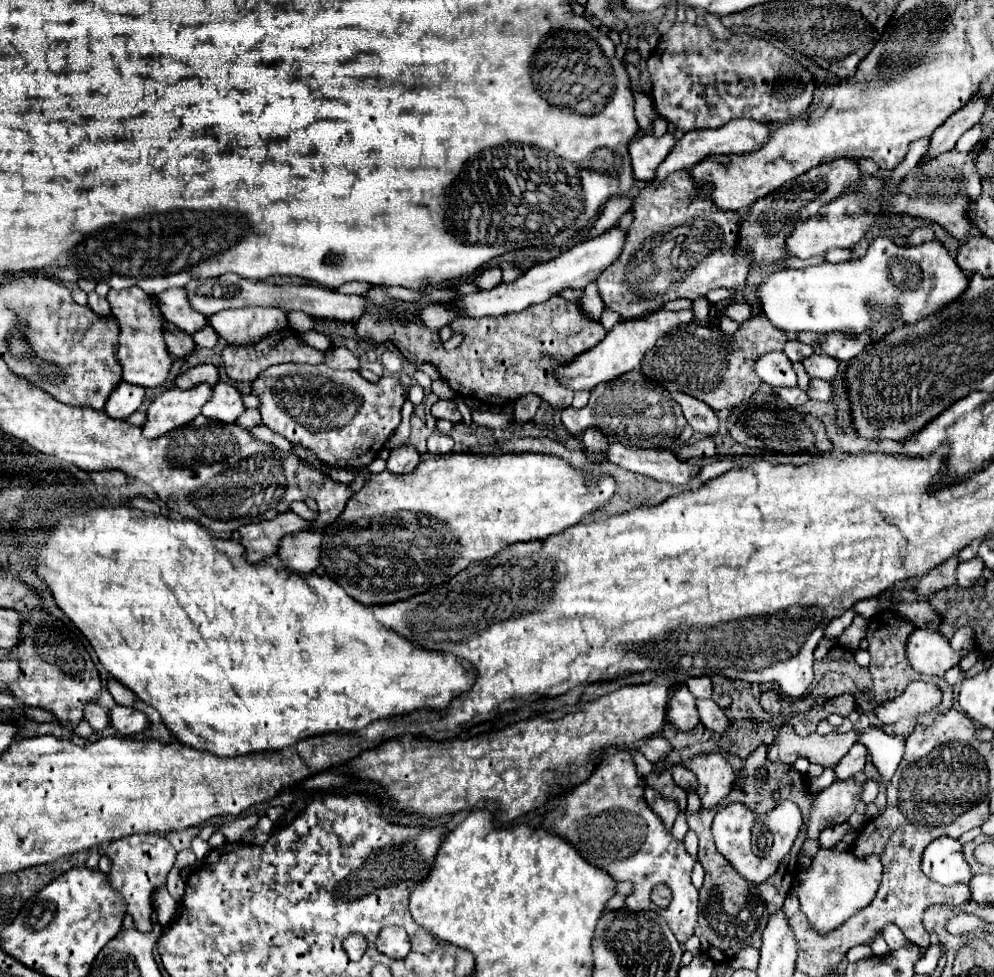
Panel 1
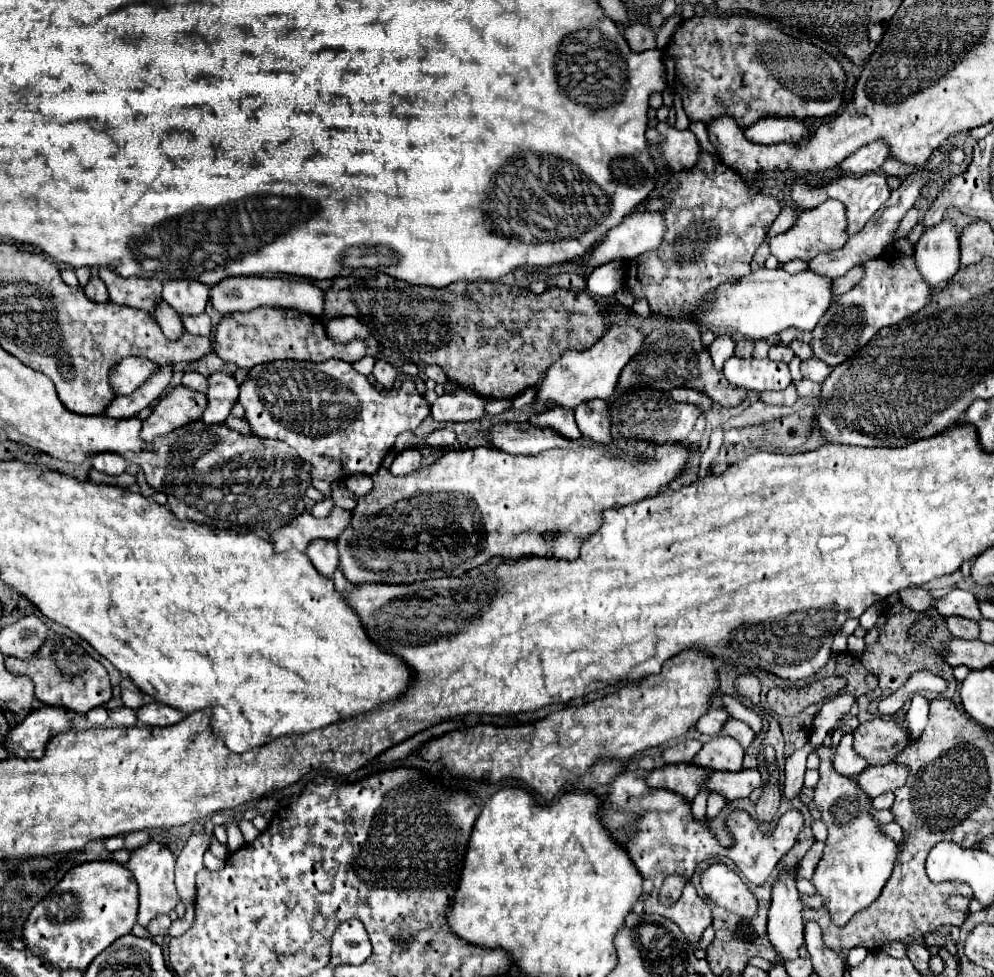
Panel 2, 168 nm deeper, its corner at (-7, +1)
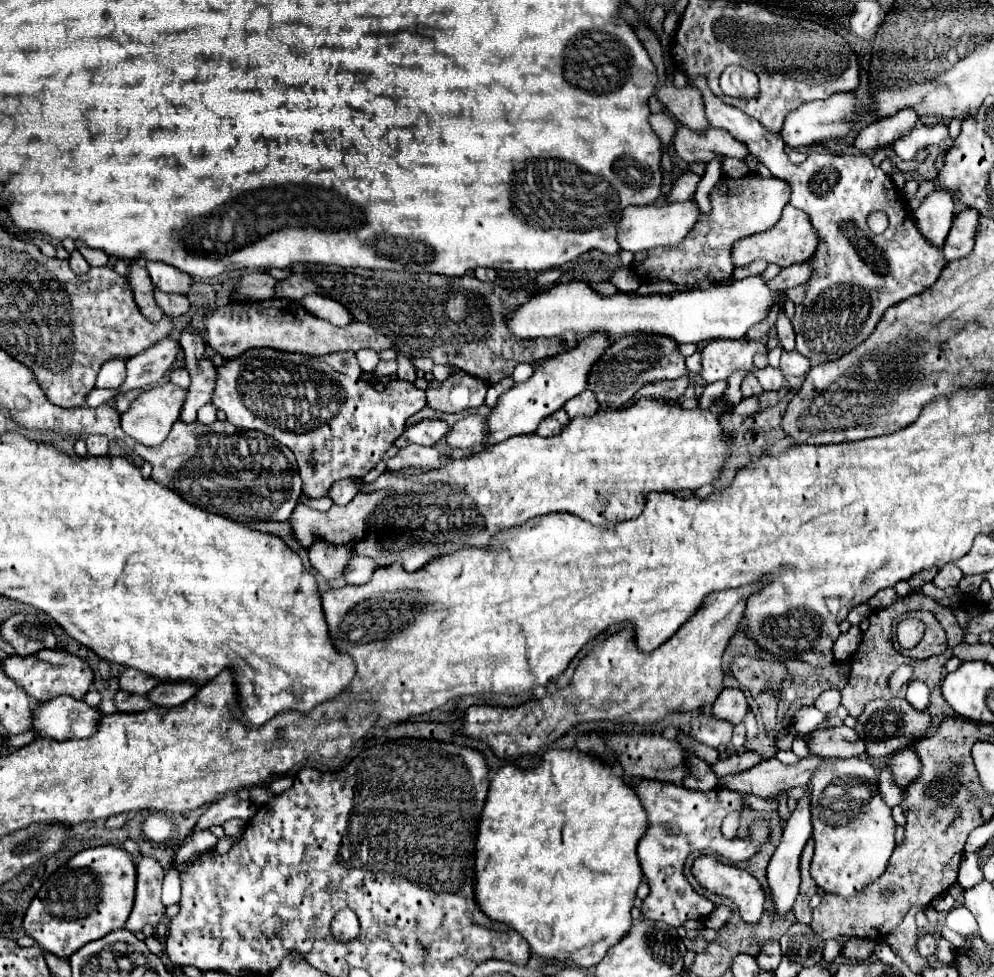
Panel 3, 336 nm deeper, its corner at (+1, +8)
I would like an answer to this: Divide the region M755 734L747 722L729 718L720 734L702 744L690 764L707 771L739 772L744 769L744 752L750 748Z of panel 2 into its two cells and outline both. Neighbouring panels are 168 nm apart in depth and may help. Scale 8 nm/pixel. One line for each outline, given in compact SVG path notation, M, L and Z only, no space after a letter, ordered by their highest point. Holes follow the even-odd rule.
M729 718L723 724L720 734L733 737L746 751L750 748L750 743L752 743L756 733L747 722L740 721L737 718Z
M717 734L702 744L690 764L707 771L739 772L744 769L744 752L744 747L733 737Z

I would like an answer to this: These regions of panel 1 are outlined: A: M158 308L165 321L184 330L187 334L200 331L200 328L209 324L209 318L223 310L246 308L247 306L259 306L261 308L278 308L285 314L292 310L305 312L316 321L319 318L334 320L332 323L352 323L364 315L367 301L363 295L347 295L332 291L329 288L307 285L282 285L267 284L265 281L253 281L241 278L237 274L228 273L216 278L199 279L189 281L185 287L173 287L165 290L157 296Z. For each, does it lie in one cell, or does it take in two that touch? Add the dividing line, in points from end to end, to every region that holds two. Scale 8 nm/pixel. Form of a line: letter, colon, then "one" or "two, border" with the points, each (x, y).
A: two, border (185, 287), (184, 291), (187, 294), (186, 297), (189, 304), (208, 319)

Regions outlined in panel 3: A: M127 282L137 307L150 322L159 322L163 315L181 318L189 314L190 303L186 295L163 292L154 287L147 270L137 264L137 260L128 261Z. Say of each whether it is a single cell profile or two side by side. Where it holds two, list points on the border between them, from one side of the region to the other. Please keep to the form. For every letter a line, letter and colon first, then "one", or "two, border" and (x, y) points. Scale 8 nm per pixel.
A: two, border (154, 287), (151, 294), (156, 305), (164, 314)

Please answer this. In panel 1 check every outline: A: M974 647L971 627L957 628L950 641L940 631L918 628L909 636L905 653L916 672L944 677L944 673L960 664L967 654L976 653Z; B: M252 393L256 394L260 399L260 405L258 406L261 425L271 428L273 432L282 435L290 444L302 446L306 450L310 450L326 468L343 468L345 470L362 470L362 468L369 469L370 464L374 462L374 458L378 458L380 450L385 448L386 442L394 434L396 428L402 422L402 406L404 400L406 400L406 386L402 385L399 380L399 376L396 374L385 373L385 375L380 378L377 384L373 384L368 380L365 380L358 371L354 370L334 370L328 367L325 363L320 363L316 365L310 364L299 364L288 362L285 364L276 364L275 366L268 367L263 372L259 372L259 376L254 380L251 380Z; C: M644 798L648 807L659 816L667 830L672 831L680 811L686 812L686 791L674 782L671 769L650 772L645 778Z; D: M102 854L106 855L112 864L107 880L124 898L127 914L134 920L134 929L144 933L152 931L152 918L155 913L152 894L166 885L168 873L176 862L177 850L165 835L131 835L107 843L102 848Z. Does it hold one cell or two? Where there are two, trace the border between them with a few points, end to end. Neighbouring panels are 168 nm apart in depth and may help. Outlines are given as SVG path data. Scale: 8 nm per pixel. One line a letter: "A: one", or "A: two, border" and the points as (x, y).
A: two, border (949, 641), (955, 649), (973, 648)
B: one
C: two, border (645, 785), (647, 784), (673, 798), (680, 810)
D: one

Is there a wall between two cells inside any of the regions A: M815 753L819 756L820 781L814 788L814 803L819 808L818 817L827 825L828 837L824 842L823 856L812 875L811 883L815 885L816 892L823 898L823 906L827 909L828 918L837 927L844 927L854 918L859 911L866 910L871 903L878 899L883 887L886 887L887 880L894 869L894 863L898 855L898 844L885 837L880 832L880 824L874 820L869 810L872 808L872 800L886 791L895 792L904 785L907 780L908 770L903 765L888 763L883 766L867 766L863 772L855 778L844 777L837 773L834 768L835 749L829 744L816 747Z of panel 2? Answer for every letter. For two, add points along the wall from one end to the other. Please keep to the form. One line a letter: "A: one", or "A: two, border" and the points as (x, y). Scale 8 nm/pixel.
A: two, border (854, 778), (853, 780), (858, 788), (868, 798), (872, 799)

